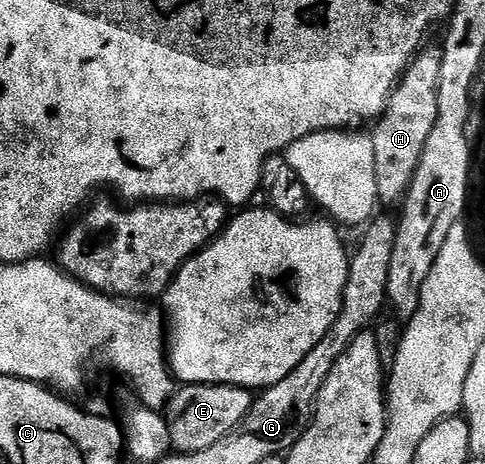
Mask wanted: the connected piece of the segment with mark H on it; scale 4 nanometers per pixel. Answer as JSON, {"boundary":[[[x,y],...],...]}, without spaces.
{"boundary":[[[438,46],[430,47],[423,47],[414,57],[394,87],[382,119],[373,125],[370,141],[376,154],[376,194],[382,206],[398,206],[405,200],[424,154],[424,142],[428,142],[428,134],[432,134],[432,126],[436,126],[442,50]]]}

